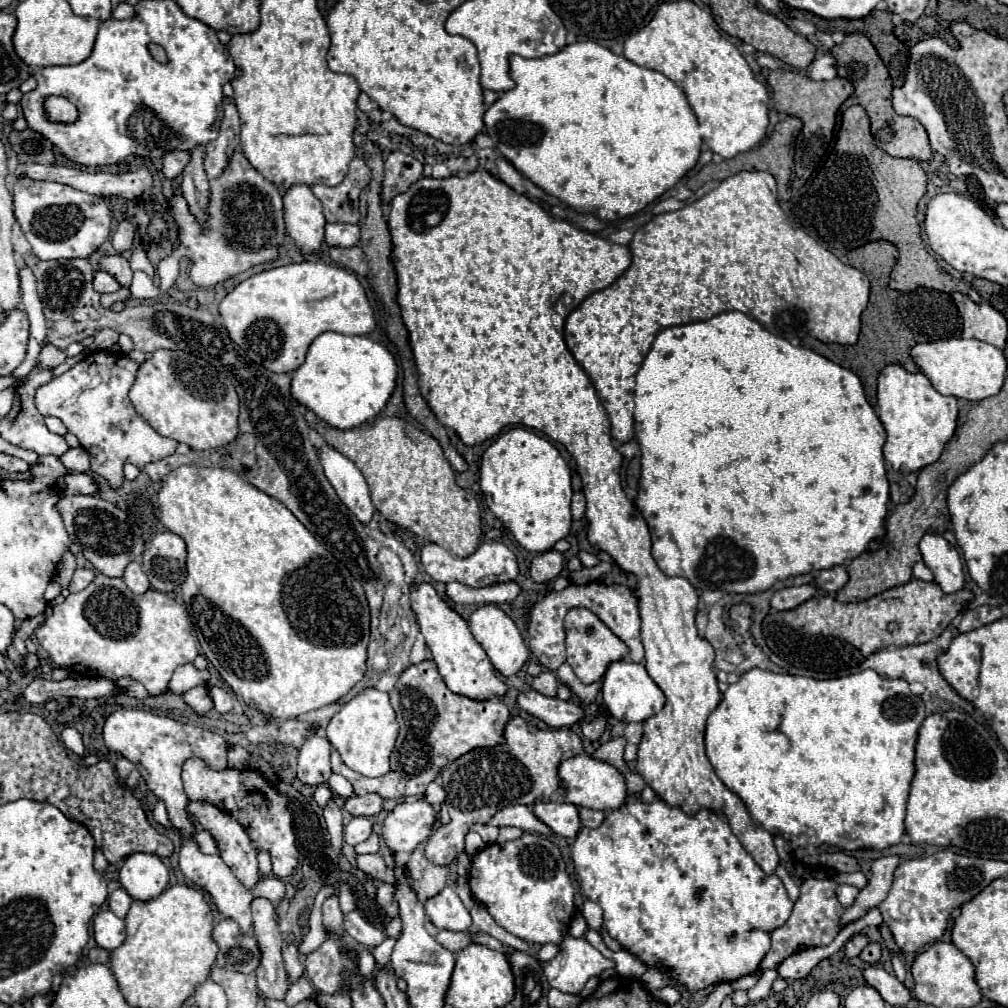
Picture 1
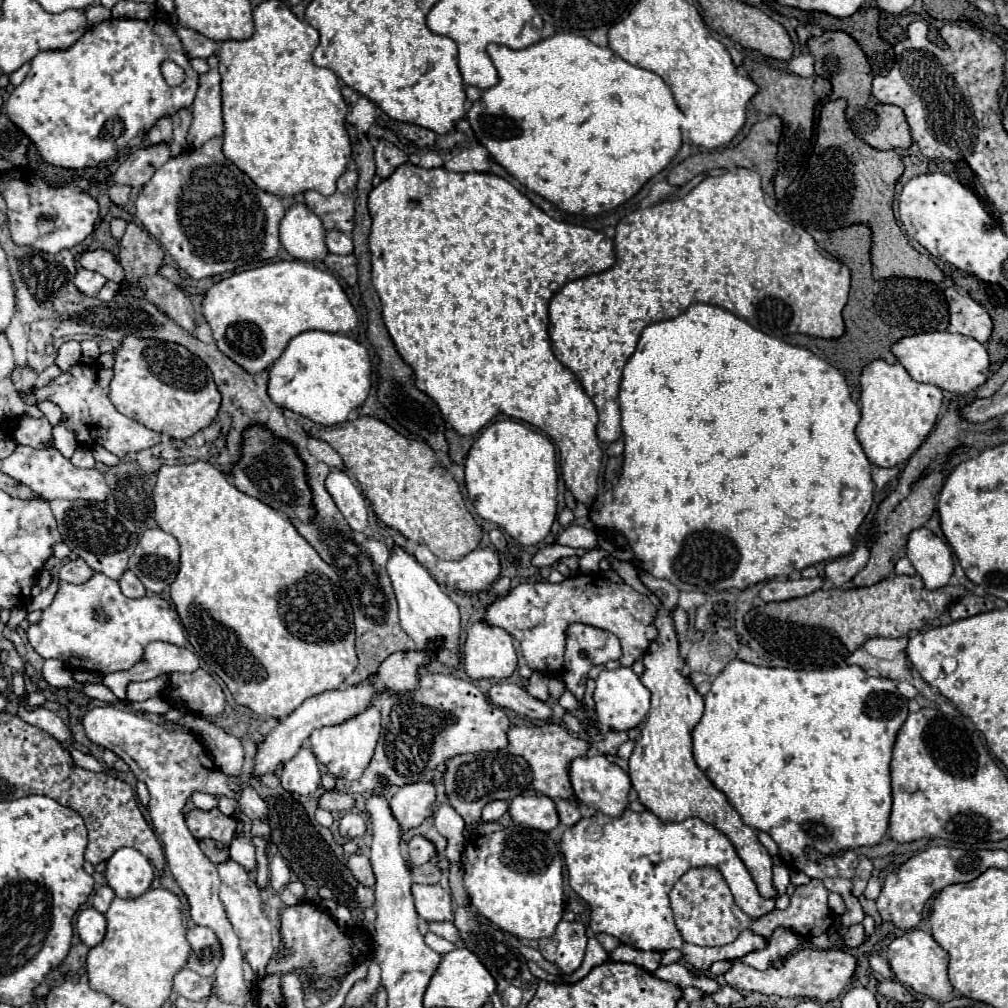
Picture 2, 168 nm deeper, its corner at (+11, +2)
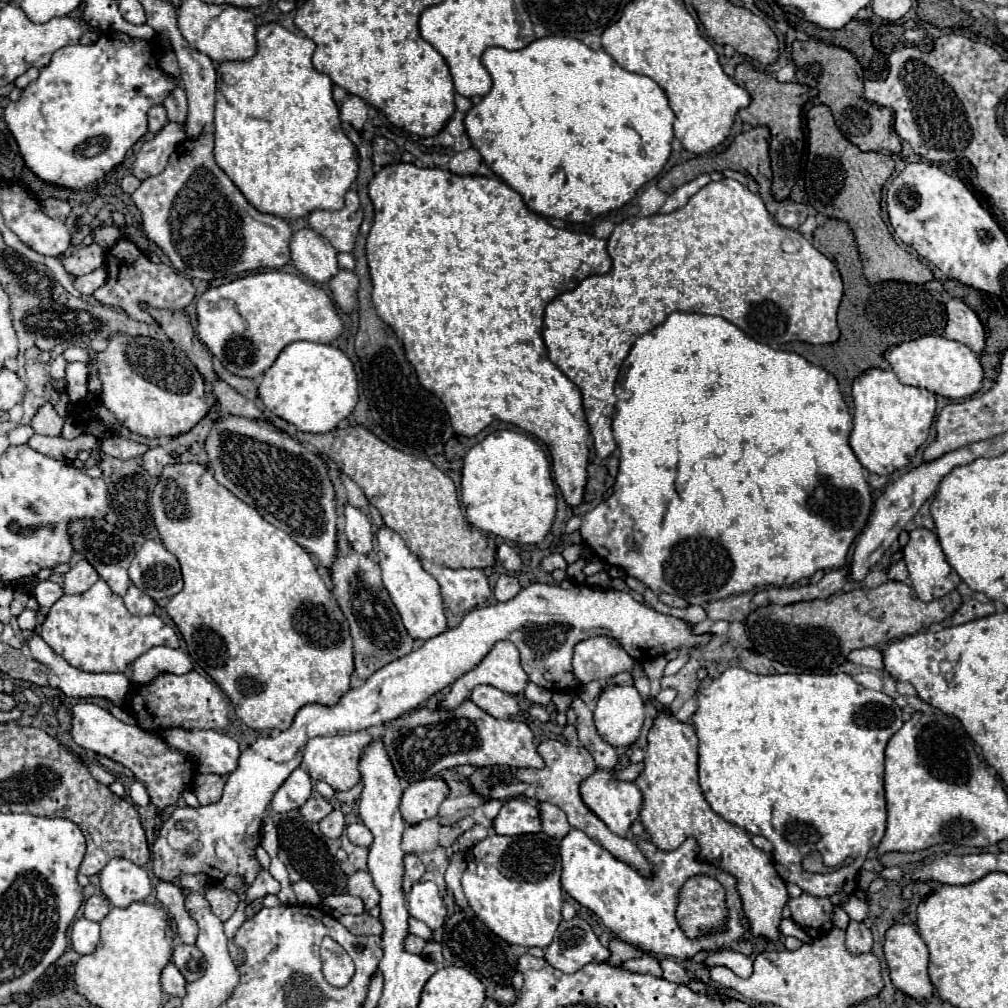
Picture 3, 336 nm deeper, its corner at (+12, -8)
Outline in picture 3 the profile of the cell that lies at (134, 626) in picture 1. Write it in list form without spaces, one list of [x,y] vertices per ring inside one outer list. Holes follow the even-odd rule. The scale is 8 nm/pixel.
[[[98,579],[86,593],[62,595],[42,623],[42,639],[72,667],[88,673],[126,673],[130,665],[152,647],[168,645],[178,649],[178,635],[168,623],[154,613],[152,617],[132,615],[122,597],[112,593],[102,579]]]

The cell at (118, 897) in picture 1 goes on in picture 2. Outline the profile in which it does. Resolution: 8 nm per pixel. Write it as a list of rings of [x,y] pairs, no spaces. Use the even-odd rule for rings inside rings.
[[[105,885],[105,887],[99,887],[99,889],[95,891],[95,895],[93,895],[93,907],[95,907],[99,913],[105,913],[105,911],[109,909],[113,897],[115,897],[115,891],[113,891],[111,887],[107,887],[107,885]]]

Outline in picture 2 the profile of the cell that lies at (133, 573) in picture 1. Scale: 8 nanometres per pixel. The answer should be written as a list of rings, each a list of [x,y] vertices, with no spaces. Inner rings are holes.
[[[125,571],[125,573],[123,573],[119,585],[121,585],[121,591],[123,591],[125,597],[139,599],[139,597],[145,597],[145,593],[147,593],[145,587],[143,587],[143,583],[141,583],[141,581],[135,577],[135,573],[131,573],[131,571]]]

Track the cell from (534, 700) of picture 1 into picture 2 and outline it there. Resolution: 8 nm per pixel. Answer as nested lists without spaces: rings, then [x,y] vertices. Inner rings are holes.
[[[497,683],[489,689],[489,699],[493,705],[511,709],[519,715],[527,715],[531,719],[549,719],[551,707],[547,703],[541,703],[539,699],[533,699],[523,687],[515,683]]]

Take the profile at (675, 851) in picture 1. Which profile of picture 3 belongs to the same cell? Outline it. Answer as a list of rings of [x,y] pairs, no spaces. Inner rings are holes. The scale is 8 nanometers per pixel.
[[[572,829],[560,843],[562,889],[570,897],[574,897],[580,905],[592,909],[620,941],[630,943],[640,951],[666,955],[680,961],[692,959],[696,953],[702,953],[702,951],[728,949],[728,951],[736,951],[748,957],[756,953],[756,943],[746,937],[746,929],[742,925],[744,911],[742,911],[740,893],[736,889],[736,879],[724,869],[720,869],[716,863],[702,861],[700,847],[694,837],[688,837],[674,851],[658,849],[648,837],[634,837],[634,845],[636,849],[640,849],[644,859],[652,865],[652,875],[642,875],[632,865],[614,857],[610,851],[606,851],[602,845],[592,841],[582,831]],[[700,873],[716,877],[726,887],[726,893],[728,893],[726,897],[726,905],[730,907],[728,931],[708,937],[710,943],[692,943],[692,939],[686,939],[674,915],[678,887],[682,887],[682,883],[688,877],[694,877]]]

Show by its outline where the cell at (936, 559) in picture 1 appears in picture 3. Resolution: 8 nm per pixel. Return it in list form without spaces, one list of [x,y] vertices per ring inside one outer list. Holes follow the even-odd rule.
[[[918,527],[918,529],[910,531],[908,545],[904,547],[904,561],[906,561],[908,573],[910,573],[910,583],[912,583],[912,587],[916,591],[916,595],[918,595],[918,599],[922,599],[922,601],[940,599],[946,593],[950,593],[952,589],[956,589],[958,583],[960,583],[958,573],[946,561],[946,555],[944,555],[944,551],[942,551],[942,547],[938,543],[938,537],[928,529]]]

